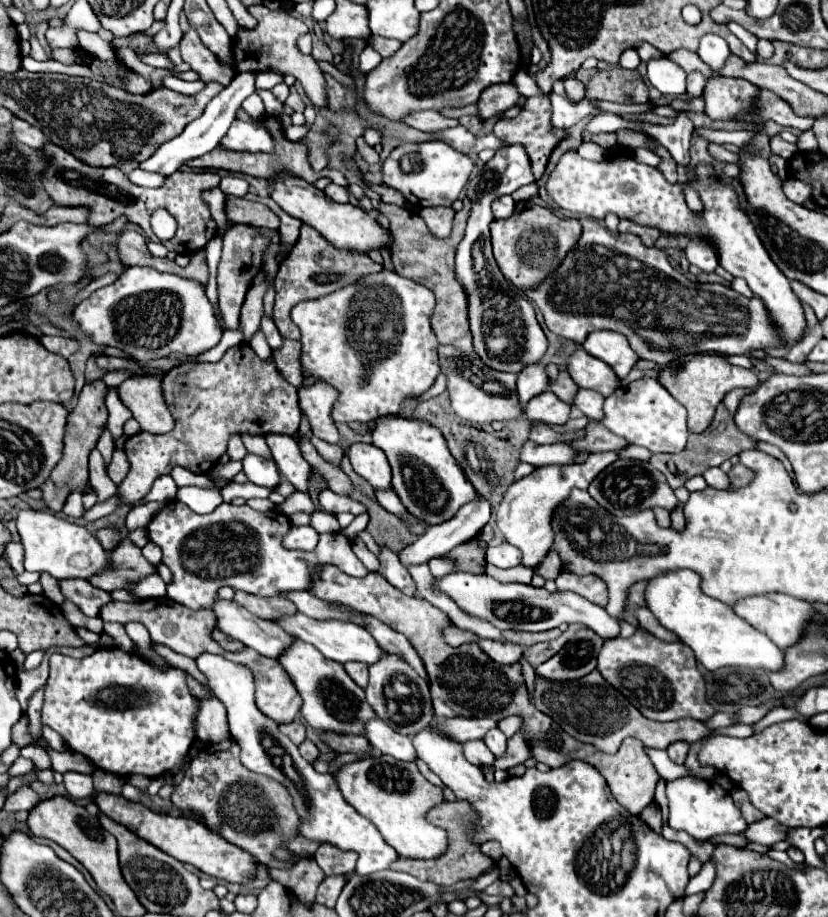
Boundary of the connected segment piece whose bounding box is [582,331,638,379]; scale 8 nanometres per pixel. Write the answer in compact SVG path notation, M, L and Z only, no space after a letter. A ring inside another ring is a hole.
M594 331L582 345L590 355L602 359L612 367L618 379L624 379L638 361L638 355L630 351L630 345L616 331Z

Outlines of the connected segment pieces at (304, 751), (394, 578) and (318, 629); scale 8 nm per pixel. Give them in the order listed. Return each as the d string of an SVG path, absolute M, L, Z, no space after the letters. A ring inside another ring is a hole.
M306 739L302 745L300 745L300 755L306 759L306 761L310 761L310 763L314 763L316 759L318 759L318 749L316 749L316 745L310 741L310 739Z
M380 545L378 559L382 563L382 575L386 577L386 581L390 585L394 585L396 589L400 589L402 593L414 597L416 595L416 585L414 585L414 581L408 573L408 569L400 563L398 555L392 549L388 549L386 545Z
M296 613L292 617L284 617L278 621L284 631L298 635L298 639L314 645L326 659L338 661L338 663L348 663L348 661L362 661L366 665L376 663L378 659L384 657L384 649L376 643L376 639L362 627L354 623L318 623L316 619L310 619L302 613Z

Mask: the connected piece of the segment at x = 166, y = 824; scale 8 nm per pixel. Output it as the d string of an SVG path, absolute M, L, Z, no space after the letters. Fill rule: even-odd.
M96 791L94 803L110 819L126 825L138 837L146 839L154 847L158 847L164 853L172 855L174 859L198 867L206 875L212 875L212 877L222 879L222 881L232 881L232 883L244 883L244 881L248 881L248 879L254 877L256 863L254 863L254 859L252 859L250 853L246 853L240 847L228 843L222 835L210 831L206 825L194 823L194 819L172 817L172 815L164 815L164 813L154 813L154 811L150 811L142 803L134 803L134 801L124 799L122 795L112 795L112 793L102 793L102 791Z

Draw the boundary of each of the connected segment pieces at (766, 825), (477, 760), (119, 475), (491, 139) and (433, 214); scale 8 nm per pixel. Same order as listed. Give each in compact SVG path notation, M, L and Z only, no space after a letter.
M762 819L758 823L748 825L746 829L746 839L752 843L762 843L762 845L774 845L778 841L786 841L788 837L788 827L780 825L776 819Z
M466 741L462 745L464 749L464 757L472 763L472 765L478 765L478 767L490 767L494 763L494 755L488 747L484 747L482 741Z
M116 449L114 451L114 455L112 455L112 461L110 461L110 465L106 467L106 473L108 473L108 477L116 483L116 485L120 485L122 481L124 481L124 477L128 475L128 459L126 459L126 453L122 451L122 449Z
M462 125L452 127L452 129L444 129L444 131L436 131L432 135L436 141L444 141L446 145L454 147L456 151L460 151L464 155L472 155L472 153L478 155L484 147L486 149L500 149L502 147L502 141L494 133L484 135L484 137L476 137L468 129L464 129Z
M424 207L418 211L418 215L428 223L428 229L436 237L446 237L452 231L452 219L454 211L450 207Z

